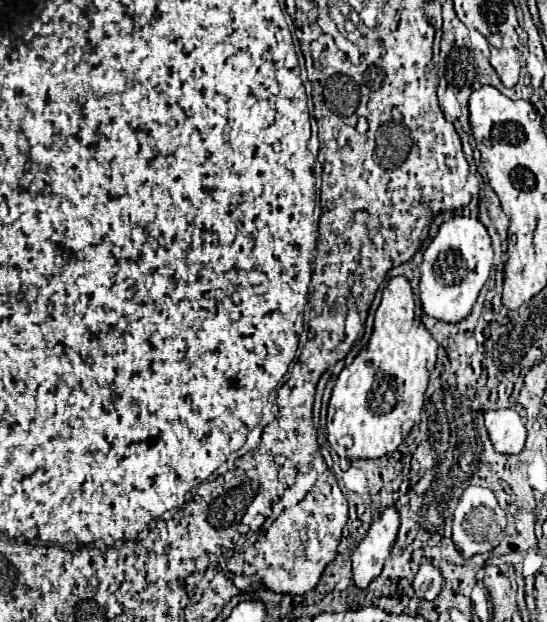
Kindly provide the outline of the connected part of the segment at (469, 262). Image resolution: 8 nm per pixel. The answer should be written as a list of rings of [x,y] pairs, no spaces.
[[[452,216],[440,224],[438,234],[424,252],[420,266],[420,300],[422,310],[444,322],[464,320],[492,270],[492,240],[486,226],[476,216]]]

